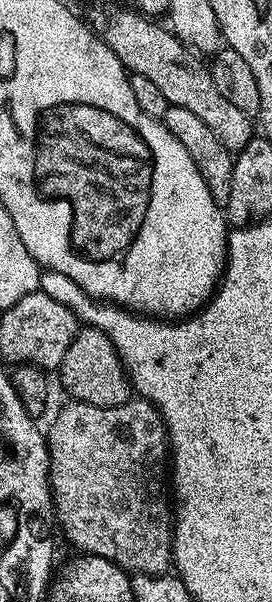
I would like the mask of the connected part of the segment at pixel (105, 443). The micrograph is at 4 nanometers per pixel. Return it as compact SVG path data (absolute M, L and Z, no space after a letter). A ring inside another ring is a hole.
M130 398L123 406L91 406L80 402L69 402L69 405L53 420L53 425L47 428L47 443L49 446L49 489L53 491L53 511L56 523L65 531L65 536L82 553L107 558L115 561L119 567L133 574L142 576L163 576L170 571L173 562L173 518L171 507L171 484L167 479L167 465L171 460L169 447L169 431L165 429L165 419L161 417L157 407L147 400Z

